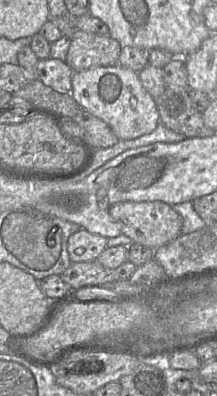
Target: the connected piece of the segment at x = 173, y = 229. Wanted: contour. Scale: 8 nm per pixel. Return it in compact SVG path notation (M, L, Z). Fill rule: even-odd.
M162 201L118 202L110 207L109 214L120 224L122 234L151 249L181 234L182 217Z

